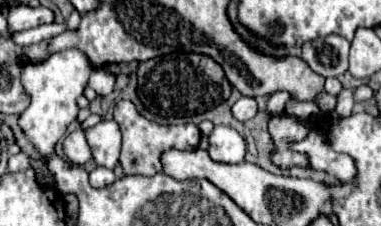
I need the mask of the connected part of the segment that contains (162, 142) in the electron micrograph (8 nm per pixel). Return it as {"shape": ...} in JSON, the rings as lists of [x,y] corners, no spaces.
{"shape":[[[119,101],[115,107],[115,121],[121,127],[123,133],[123,149],[121,149],[121,167],[127,175],[139,173],[139,175],[155,175],[161,171],[161,153],[165,149],[185,149],[193,151],[199,147],[201,131],[197,125],[153,125],[153,121],[145,121],[135,109],[131,101]]]}

